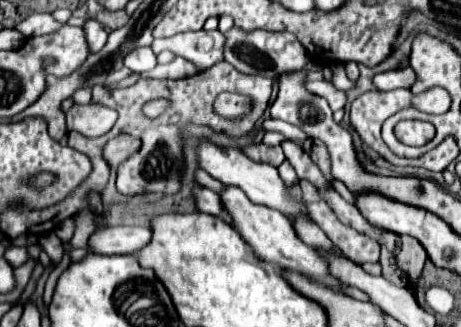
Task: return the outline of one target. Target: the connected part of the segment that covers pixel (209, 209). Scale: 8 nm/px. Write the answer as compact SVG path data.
M195 188L193 192L195 192L197 208L199 208L201 212L205 212L205 214L213 214L213 216L219 216L219 218L223 218L225 222L233 224L233 218L231 218L231 214L225 210L223 200L221 200L219 194L215 194L215 192L209 190L209 188Z

